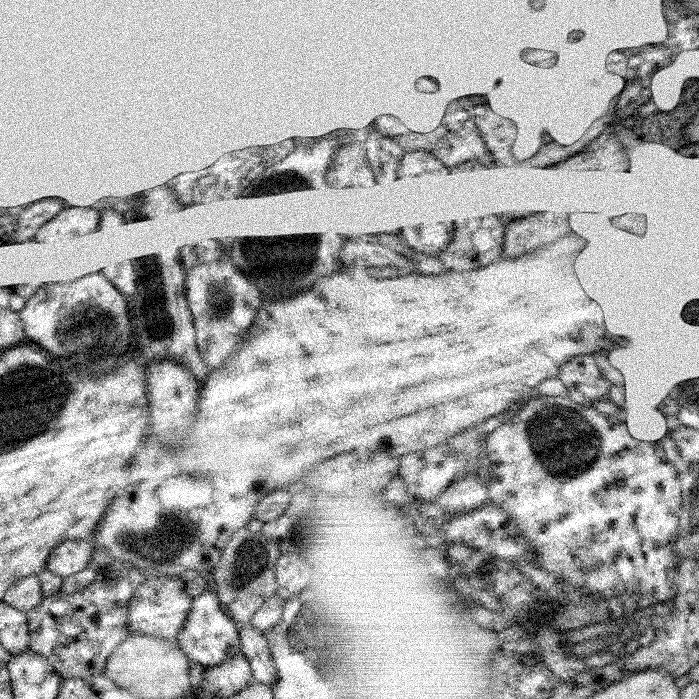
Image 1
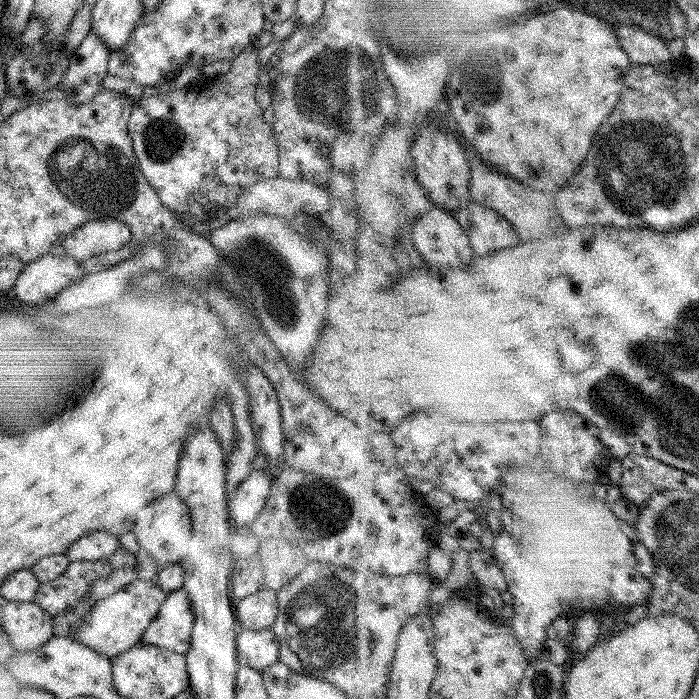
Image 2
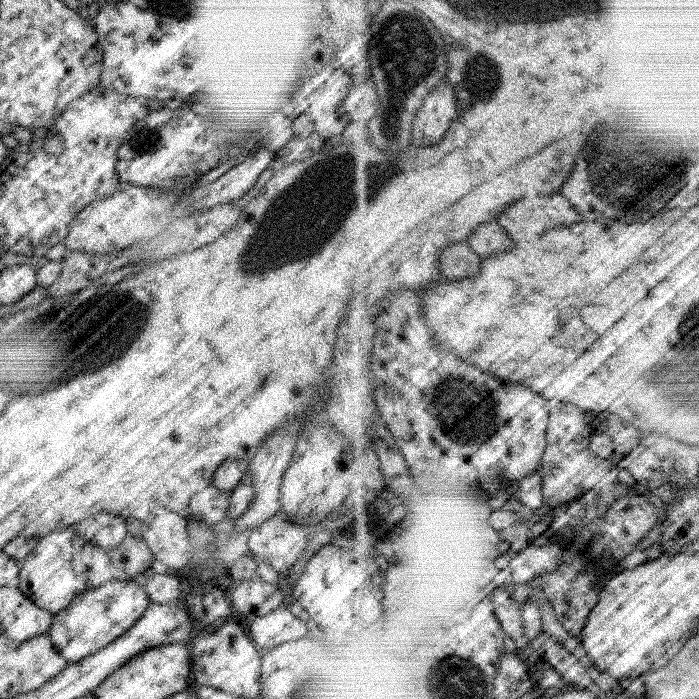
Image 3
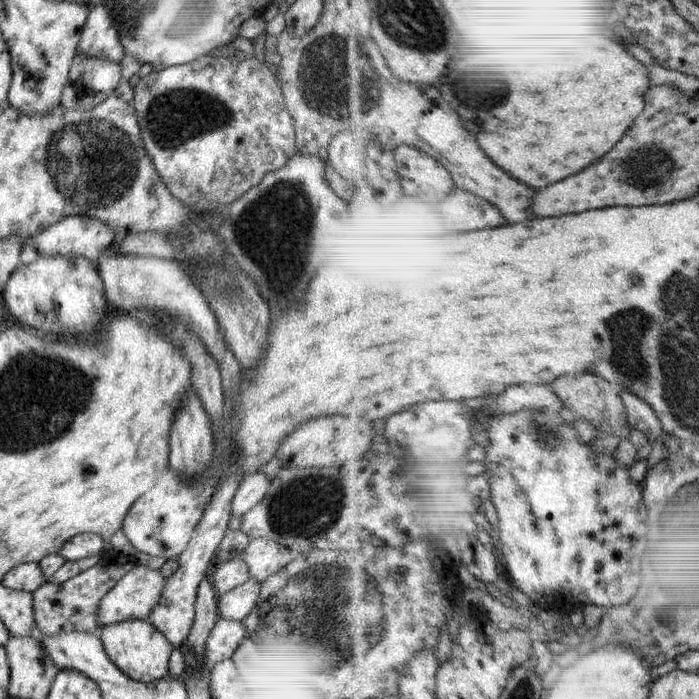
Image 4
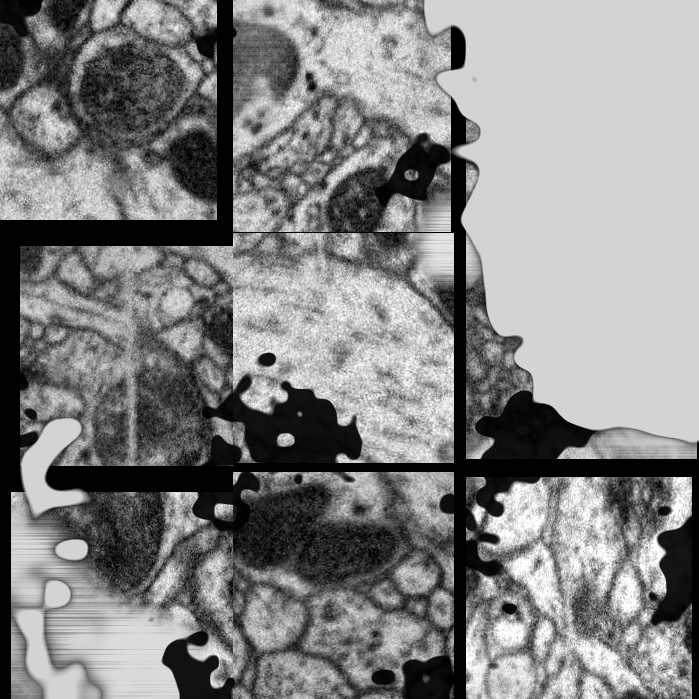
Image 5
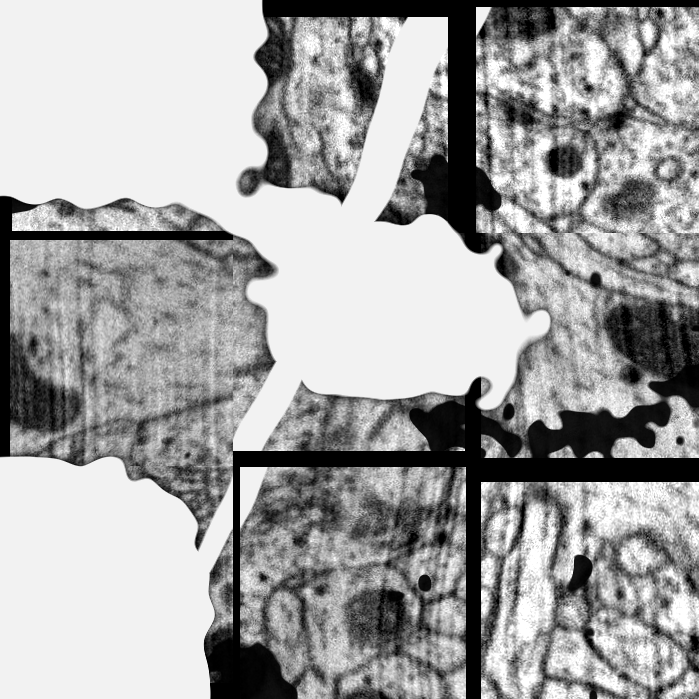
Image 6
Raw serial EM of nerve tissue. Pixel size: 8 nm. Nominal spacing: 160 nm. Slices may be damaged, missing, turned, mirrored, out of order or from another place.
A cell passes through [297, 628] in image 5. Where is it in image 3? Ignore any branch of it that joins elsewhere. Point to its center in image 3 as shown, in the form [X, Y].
[89, 624]

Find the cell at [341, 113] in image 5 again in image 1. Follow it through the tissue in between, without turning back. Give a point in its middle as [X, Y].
[581, 374]

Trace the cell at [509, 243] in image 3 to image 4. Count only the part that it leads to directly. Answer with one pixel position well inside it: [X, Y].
[465, 212]

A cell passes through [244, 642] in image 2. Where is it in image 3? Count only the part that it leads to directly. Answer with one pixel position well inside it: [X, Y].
[280, 626]

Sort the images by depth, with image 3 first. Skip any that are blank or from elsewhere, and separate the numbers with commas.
3, 6, 2, 4, 1, 5

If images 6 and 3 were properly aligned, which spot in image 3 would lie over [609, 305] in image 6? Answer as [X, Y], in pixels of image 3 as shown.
[113, 313]

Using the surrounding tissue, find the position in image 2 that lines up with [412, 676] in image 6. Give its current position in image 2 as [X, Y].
[290, 673]

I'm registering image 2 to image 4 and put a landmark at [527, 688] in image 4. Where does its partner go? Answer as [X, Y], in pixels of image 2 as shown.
[539, 697]

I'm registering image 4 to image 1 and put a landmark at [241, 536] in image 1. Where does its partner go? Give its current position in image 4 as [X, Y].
[231, 523]

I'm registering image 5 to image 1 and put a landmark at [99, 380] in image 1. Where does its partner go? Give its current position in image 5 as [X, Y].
[119, 130]

